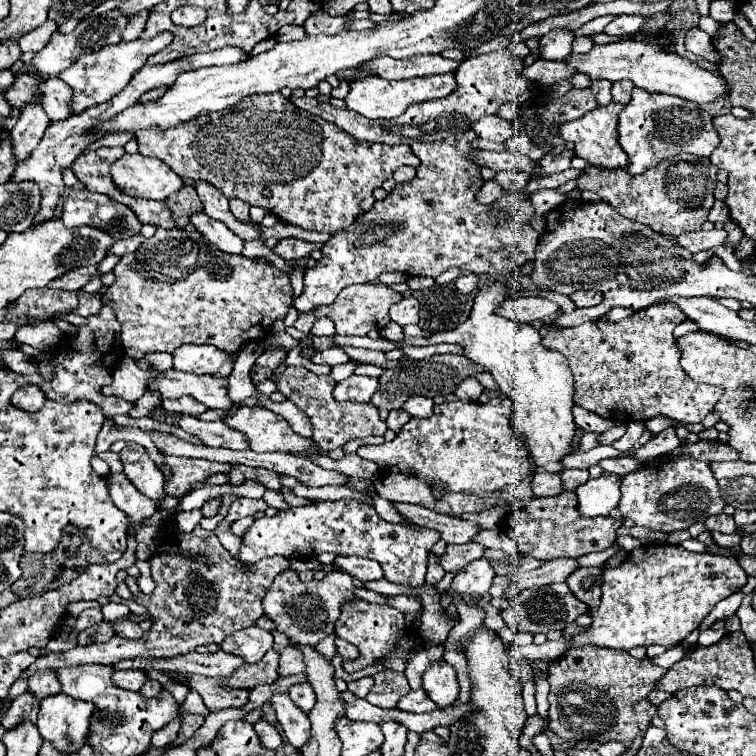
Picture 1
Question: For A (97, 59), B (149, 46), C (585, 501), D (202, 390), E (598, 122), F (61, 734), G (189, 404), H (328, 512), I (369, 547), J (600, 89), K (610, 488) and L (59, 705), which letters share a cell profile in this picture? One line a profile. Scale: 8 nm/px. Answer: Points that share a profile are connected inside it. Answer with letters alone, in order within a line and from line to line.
A B
C K
D
E
F L
G
H I
J

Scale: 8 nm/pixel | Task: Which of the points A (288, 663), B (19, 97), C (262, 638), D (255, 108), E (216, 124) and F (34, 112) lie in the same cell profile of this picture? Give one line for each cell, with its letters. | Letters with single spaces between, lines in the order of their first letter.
A
B
C
D E
F

